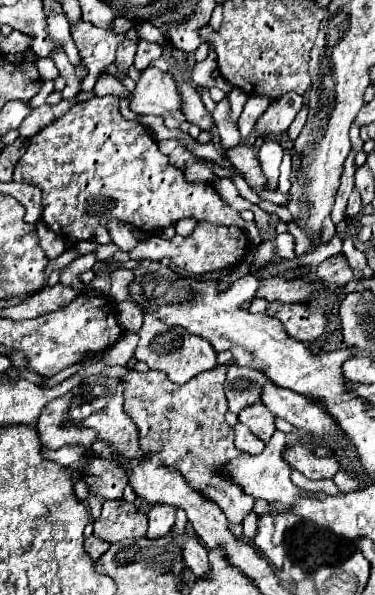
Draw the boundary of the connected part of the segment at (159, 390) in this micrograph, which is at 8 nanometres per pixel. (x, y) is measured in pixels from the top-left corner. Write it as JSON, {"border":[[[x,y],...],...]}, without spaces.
{"border":[[[216,364],[212,370],[196,374],[186,384],[170,382],[160,370],[130,370],[124,376],[124,412],[138,426],[140,448],[146,454],[158,456],[162,464],[178,470],[194,490],[220,506],[230,524],[240,524],[244,516],[252,512],[254,498],[222,472],[226,462],[240,456],[240,450],[234,446],[234,432],[224,420],[224,414],[228,412],[222,386],[226,368],[228,366]]]}

